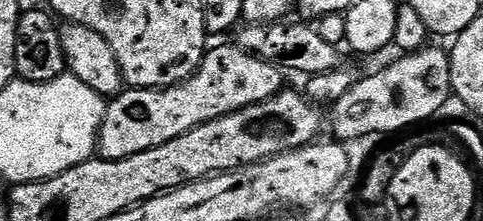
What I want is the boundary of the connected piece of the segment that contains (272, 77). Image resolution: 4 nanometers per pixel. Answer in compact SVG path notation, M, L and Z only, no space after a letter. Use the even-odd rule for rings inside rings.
M238 44L219 46L208 49L203 55L203 63L190 74L184 82L175 86L165 86L157 90L141 90L138 88L124 89L107 102L107 111L99 129L97 154L108 160L121 160L129 156L137 156L149 148L157 148L161 144L169 144L169 140L177 140L185 132L195 126L205 124L209 120L217 120L226 114L237 112L249 104L257 104L261 100L269 100L273 95L284 89L284 71L271 62L266 62L258 54L247 54Z

